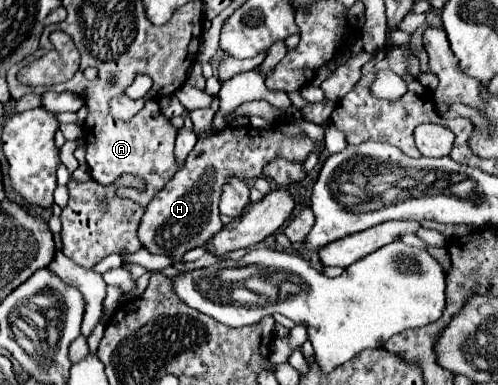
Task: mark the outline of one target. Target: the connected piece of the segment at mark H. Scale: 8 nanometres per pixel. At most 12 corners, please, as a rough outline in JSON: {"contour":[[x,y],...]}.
{"contour":[[226,127],[200,137],[138,227],[150,253],[182,257],[222,229],[228,177],[276,157],[304,161],[308,137]]}

